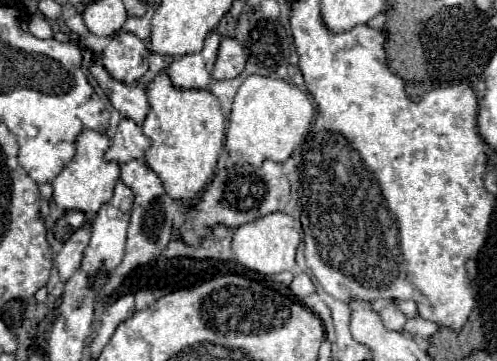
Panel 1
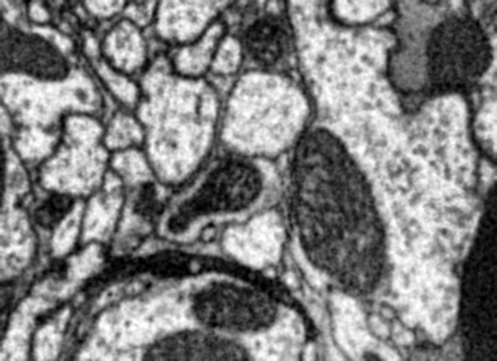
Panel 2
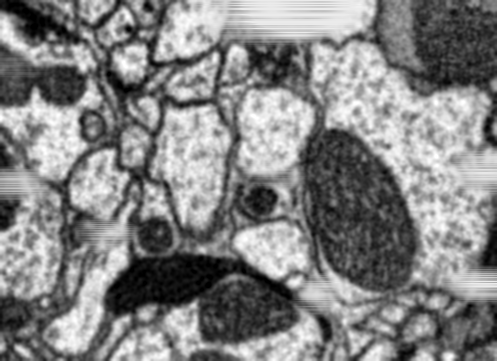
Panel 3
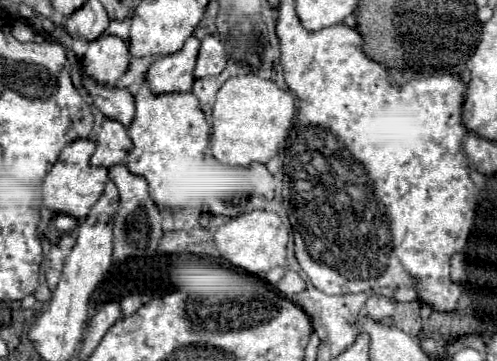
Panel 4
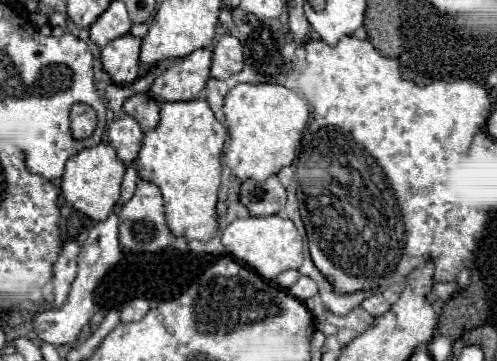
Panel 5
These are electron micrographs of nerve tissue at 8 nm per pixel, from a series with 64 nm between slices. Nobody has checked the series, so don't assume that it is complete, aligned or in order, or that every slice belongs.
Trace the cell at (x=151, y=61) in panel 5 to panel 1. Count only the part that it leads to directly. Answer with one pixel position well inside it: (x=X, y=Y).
(x=191, y=9)

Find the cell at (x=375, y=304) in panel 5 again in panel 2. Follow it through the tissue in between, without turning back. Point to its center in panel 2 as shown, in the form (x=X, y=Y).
(x=381, y=327)

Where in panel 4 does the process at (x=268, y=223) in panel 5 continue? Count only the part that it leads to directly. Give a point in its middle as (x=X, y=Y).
(x=257, y=242)

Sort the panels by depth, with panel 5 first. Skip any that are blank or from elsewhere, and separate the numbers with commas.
5, 3, 4, 1, 2

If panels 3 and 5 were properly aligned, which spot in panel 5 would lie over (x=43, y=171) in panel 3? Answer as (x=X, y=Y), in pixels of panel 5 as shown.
(x=35, y=165)

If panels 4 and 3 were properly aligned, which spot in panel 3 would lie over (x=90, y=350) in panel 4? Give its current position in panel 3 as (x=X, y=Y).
(x=108, y=353)

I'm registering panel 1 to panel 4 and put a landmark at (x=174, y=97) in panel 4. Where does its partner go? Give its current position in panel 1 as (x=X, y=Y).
(x=191, y=98)

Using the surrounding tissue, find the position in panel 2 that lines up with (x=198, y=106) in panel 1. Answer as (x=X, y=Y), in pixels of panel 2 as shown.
(x=194, y=98)

